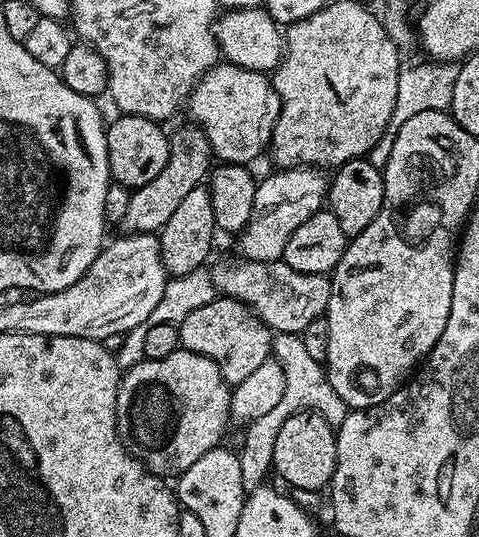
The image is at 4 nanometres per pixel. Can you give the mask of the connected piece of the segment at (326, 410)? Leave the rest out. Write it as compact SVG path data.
M279 332L272 340L272 356L280 362L280 370L284 370L284 398L276 410L264 414L264 418L253 421L242 440L242 448L238 452L240 458L240 475L244 477L247 493L255 492L257 488L267 483L266 475L271 475L274 467L274 443L276 434L280 434L280 426L292 418L297 412L319 412L328 423L338 429L344 422L348 407L343 398L333 390L326 376L323 361L308 355L301 335L297 332Z

